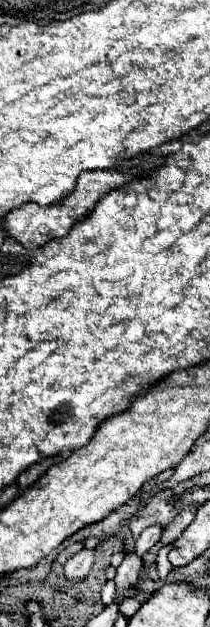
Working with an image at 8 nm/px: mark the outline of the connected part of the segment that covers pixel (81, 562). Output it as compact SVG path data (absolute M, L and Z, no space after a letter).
M84 548L72 558L68 558L68 562L64 564L64 574L66 578L72 578L74 582L82 582L88 576L90 568L92 568L92 550Z

